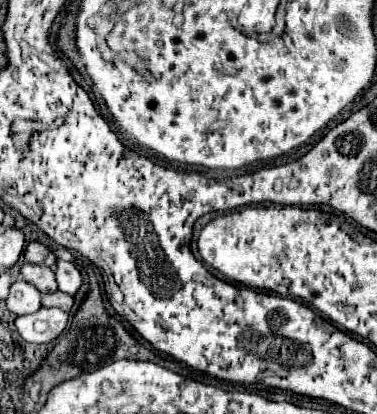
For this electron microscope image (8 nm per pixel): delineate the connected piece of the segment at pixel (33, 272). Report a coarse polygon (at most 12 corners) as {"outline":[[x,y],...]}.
{"outline":[[25,263],[21,275],[41,293],[57,291],[55,275],[45,265]]}

